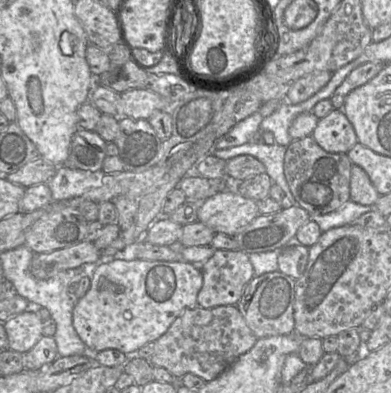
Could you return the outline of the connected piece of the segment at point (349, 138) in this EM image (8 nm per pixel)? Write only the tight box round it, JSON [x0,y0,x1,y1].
[311,109,358,154]

